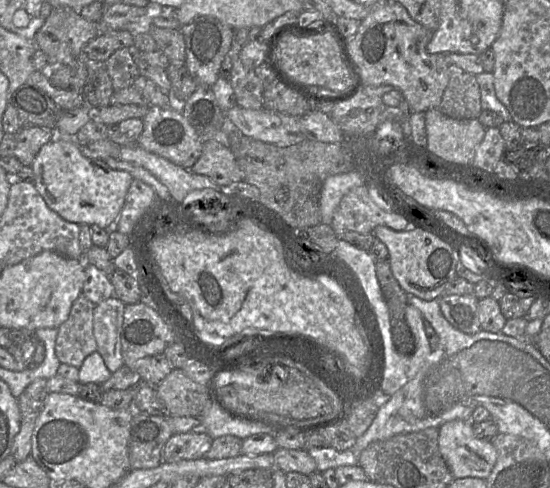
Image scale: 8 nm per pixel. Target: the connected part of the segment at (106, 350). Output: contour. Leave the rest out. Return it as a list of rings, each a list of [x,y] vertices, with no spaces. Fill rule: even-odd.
[[[110,297],[96,304],[93,313],[93,334],[96,352],[101,355],[111,373],[124,365],[121,353],[121,334],[125,304]]]

